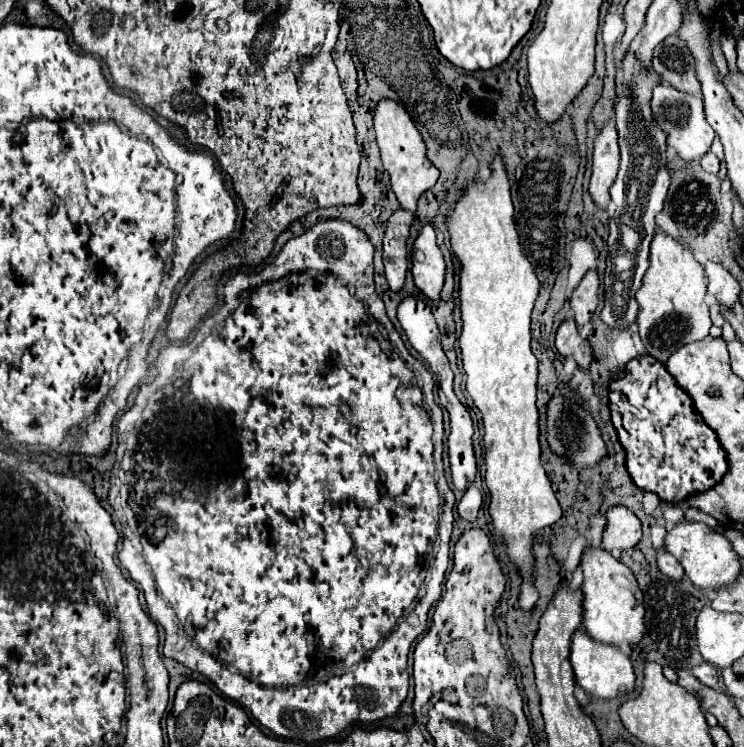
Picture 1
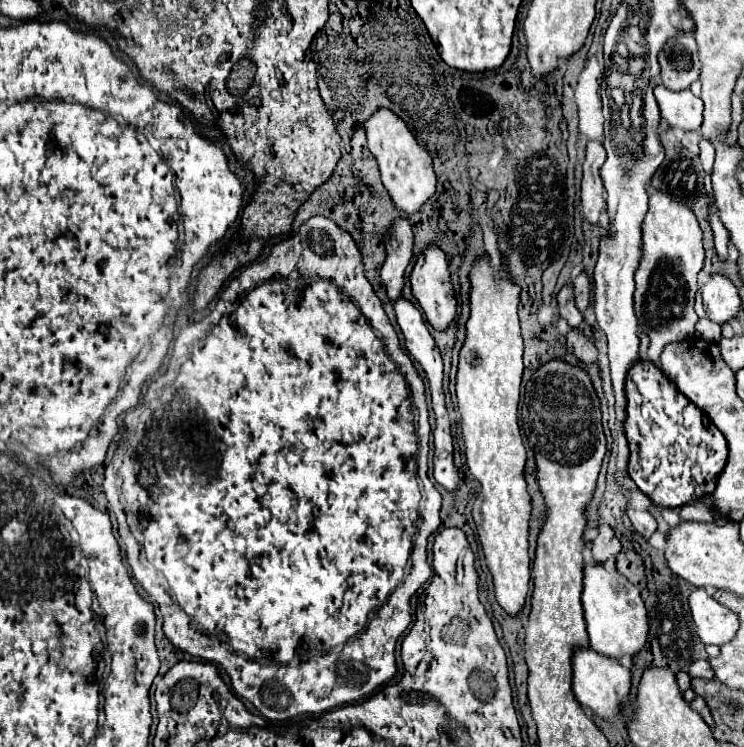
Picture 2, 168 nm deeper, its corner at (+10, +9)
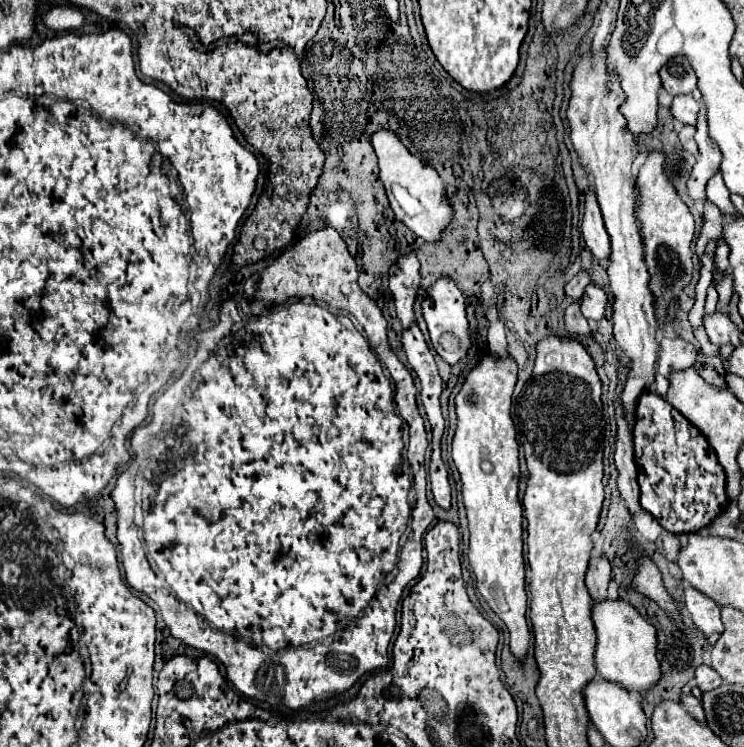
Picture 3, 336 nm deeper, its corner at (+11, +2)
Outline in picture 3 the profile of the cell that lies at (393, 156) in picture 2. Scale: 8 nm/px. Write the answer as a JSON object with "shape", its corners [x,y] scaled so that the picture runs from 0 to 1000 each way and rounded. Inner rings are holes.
{"shape":[[[507,175],[499,189],[509,210],[509,237],[520,253],[520,264],[531,290],[569,323],[590,323],[593,312],[609,293],[609,274],[598,258],[598,248],[587,229],[555,210],[528,175]]]}

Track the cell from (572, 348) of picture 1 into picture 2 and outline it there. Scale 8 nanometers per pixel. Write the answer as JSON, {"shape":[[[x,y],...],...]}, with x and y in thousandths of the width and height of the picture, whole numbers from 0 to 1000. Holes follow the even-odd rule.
{"shape":[[[758,383],[750,396],[747,396],[747,404],[750,404],[750,420],[755,428],[763,431],[766,439],[774,439],[780,442],[780,434],[782,434],[782,420],[774,415],[772,410],[772,396],[769,396],[769,386],[766,383]]]}

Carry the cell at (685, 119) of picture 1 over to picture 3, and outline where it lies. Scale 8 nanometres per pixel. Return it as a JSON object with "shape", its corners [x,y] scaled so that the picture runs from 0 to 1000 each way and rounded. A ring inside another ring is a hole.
{"shape":[[[910,127],[902,141],[902,151],[907,159],[913,159],[921,167],[937,165],[937,151],[942,146],[942,138],[931,133],[931,127]]]}

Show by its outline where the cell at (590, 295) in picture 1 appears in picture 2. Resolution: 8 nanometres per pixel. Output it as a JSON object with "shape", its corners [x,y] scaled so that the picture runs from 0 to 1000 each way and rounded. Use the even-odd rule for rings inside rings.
{"shape":[[[785,364],[780,369],[774,369],[769,375],[769,386],[772,386],[772,399],[774,399],[774,412],[780,418],[785,418],[793,410],[793,375],[790,375],[790,369]]]}

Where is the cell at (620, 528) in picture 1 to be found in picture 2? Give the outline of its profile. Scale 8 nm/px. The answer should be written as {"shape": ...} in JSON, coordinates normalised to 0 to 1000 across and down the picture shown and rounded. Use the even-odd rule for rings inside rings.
{"shape":[[[809,701],[804,707],[804,718],[796,723],[796,744],[798,752],[815,752],[820,747],[828,747],[828,742],[833,739],[833,726],[825,715],[825,710],[817,701]]]}

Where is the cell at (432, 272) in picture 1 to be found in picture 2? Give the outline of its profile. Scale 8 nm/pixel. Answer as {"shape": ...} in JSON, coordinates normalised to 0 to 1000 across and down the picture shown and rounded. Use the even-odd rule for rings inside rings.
{"shape":[[[578,327],[567,335],[567,340],[562,343],[556,361],[551,367],[551,380],[554,380],[554,394],[562,402],[562,407],[567,410],[575,431],[589,442],[597,442],[605,434],[605,428],[613,423],[613,402],[610,402],[610,386],[605,380],[599,343],[589,329]]]}

